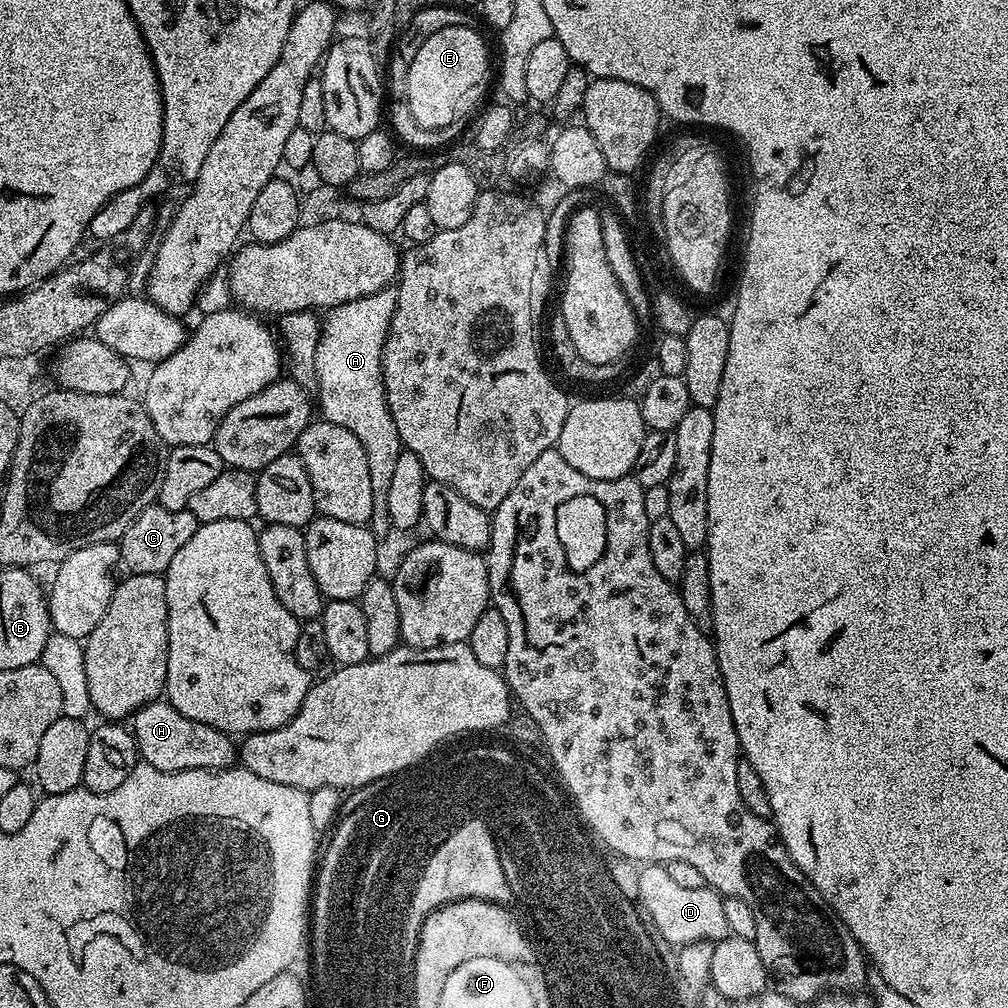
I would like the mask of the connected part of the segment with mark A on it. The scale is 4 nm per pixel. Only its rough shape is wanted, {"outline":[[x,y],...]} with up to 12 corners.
{"outline":[[389,286],[327,309],[319,415],[362,442],[386,506],[402,450],[382,354]]}

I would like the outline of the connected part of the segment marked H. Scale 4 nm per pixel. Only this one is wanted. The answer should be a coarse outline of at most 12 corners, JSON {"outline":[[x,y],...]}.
{"outline":[[164,698],[130,731],[154,770],[221,772],[238,760],[229,733]]}

